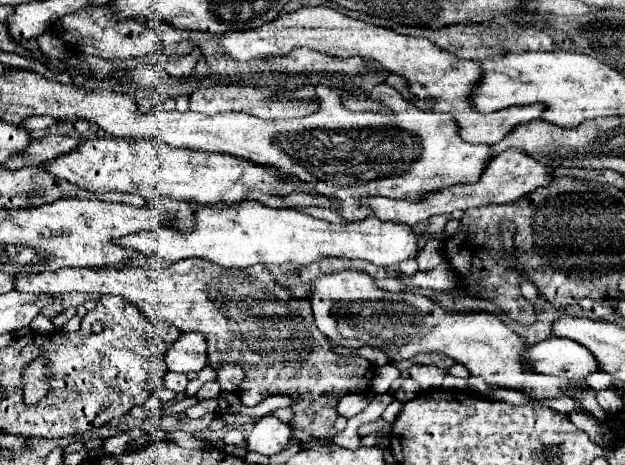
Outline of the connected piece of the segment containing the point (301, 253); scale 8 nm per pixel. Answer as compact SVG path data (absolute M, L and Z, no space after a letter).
M245 200L241 206L197 206L197 226L189 234L181 234L175 228L161 228L161 230L151 230L151 232L139 232L139 234L129 234L117 240L117 244L125 248L133 248L141 254L147 256L157 256L165 260L167 264L187 260L187 258L203 258L209 262L215 262L225 268L245 268L253 264L311 264L327 256L337 256L337 258L359 258L359 260L369 260L375 266L397 266L403 260L417 258L417 236L411 232L409 226L405 224L393 224L393 222L383 222L377 220L377 216L367 216L365 220L359 222L341 222L341 224L331 224L319 218L313 218L301 210L293 208L267 208L259 202L249 202Z

